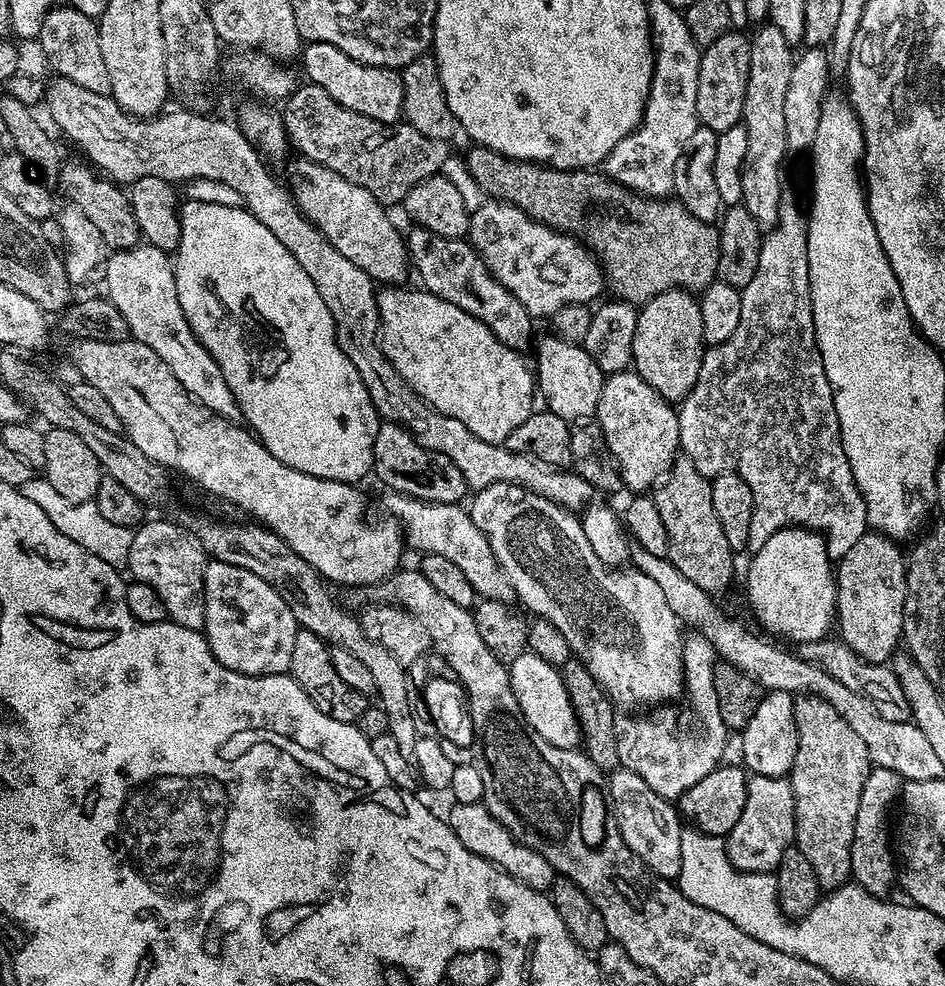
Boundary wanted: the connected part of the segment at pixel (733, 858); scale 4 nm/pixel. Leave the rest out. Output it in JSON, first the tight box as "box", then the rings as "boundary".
{"box":[726,776,796,873],"boundary":[[[748,776],[746,807],[734,830],[726,838],[728,860],[738,872],[775,873],[782,854],[793,847],[796,838],[794,790],[788,776]]]}

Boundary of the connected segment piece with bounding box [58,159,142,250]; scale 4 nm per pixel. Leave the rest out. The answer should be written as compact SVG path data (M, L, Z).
M65 159L60 166L58 183L65 192L67 203L79 206L86 218L94 222L94 227L102 233L109 249L135 248L142 237L138 230L138 218L134 218L132 203L128 201L128 192L119 183L113 182L87 163Z

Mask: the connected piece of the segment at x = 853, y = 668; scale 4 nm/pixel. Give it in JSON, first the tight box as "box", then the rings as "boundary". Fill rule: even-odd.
{"box":[798,638,911,724],"boundary":[[[825,638],[816,640],[812,644],[801,644],[798,654],[803,660],[810,660],[822,670],[826,670],[826,674],[830,674],[830,678],[838,678],[838,682],[842,682],[842,686],[847,686],[849,690],[854,690],[854,694],[862,694],[866,698],[870,698],[870,702],[874,702],[874,710],[878,710],[878,714],[882,714],[882,718],[903,724],[911,721],[910,702],[902,690],[895,671],[888,664],[866,663],[857,652],[850,650],[850,646],[846,646],[839,638]]]}

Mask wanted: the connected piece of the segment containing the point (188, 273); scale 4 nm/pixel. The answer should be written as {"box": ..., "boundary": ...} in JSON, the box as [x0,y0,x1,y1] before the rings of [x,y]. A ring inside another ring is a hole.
{"box":[174,199,382,484],"boundary":[[[185,199],[180,205],[180,229],[182,238],[174,253],[178,302],[186,322],[190,322],[190,330],[194,330],[198,342],[206,346],[214,362],[218,362],[222,378],[226,378],[226,386],[230,386],[230,394],[234,394],[238,402],[243,423],[256,439],[264,443],[266,450],[278,458],[278,462],[286,462],[286,466],[294,466],[294,470],[302,470],[302,474],[310,474],[314,478],[337,480],[343,484],[360,482],[367,472],[369,475],[373,471],[374,438],[382,421],[370,402],[370,394],[366,394],[366,386],[362,386],[362,378],[358,378],[358,370],[354,370],[354,362],[350,362],[350,358],[342,354],[342,346],[338,346],[336,323],[334,318],[330,318],[330,310],[326,310],[326,302],[322,302],[322,294],[318,294],[318,286],[310,282],[310,274],[298,266],[294,254],[290,254],[290,250],[286,250],[286,246],[282,246],[282,242],[278,242],[278,238],[274,238],[274,234],[270,234],[270,230],[243,206],[236,208]]]}

